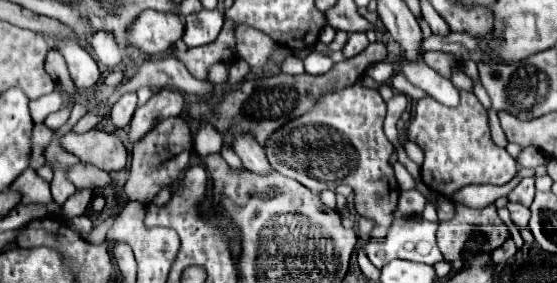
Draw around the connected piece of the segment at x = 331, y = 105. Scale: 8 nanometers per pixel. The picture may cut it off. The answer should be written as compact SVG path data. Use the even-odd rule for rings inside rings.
M355 84L341 92L321 96L321 102L309 114L287 122L265 146L269 162L279 162L279 174L301 182L311 192L349 184L355 192L357 212L377 224L371 234L373 240L385 238L399 198L399 186L395 186L389 164L395 148L383 134L385 114L387 108L379 92Z

